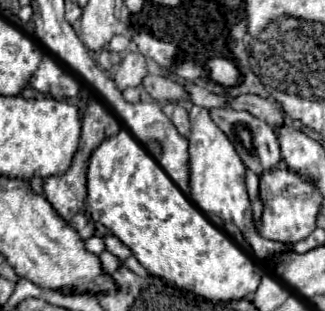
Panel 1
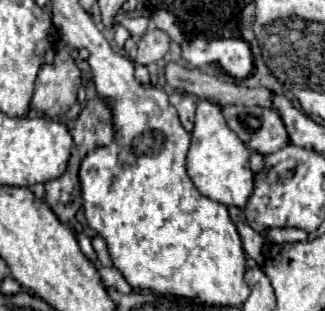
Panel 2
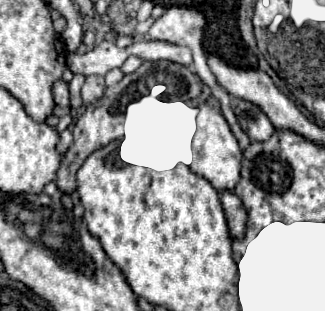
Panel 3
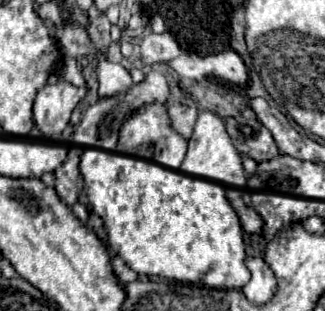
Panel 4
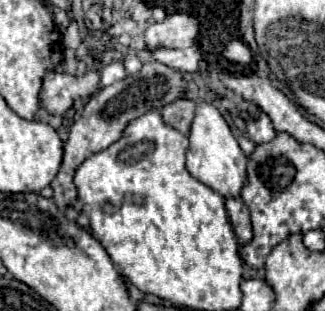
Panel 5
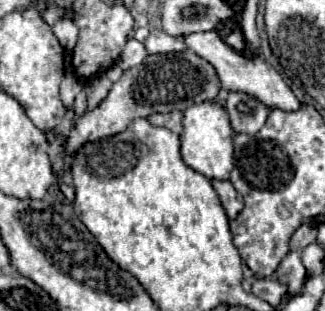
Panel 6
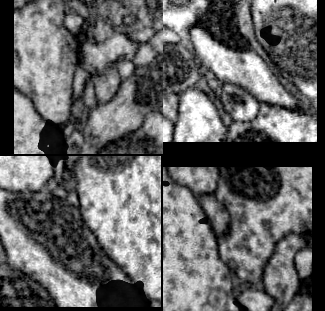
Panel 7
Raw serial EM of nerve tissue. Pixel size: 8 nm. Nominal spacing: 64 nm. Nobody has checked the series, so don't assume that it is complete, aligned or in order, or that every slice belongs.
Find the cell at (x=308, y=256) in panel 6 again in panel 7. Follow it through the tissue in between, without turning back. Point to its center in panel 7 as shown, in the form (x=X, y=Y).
(x=306, y=260)

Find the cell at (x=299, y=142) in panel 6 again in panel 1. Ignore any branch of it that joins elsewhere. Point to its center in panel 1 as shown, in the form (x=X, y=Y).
(x=290, y=203)

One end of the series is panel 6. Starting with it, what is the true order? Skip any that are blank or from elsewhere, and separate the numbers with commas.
6, 7, 3, 5, 4, 2, 1

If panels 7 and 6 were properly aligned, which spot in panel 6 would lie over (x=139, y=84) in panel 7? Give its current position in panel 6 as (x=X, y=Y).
(x=126, y=88)

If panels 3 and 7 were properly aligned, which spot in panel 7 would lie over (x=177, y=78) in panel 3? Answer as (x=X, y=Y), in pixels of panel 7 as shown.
(x=167, y=64)

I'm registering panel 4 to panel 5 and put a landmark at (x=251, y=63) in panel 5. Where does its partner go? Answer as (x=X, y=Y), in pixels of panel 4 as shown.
(x=247, y=76)

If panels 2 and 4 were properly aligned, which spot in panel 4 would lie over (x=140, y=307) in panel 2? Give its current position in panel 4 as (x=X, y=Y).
(x=140, y=293)

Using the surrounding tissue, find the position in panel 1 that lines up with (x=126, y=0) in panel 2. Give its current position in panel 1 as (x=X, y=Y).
(x=109, y=13)

